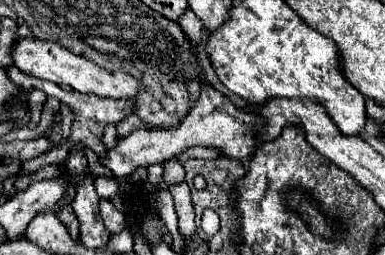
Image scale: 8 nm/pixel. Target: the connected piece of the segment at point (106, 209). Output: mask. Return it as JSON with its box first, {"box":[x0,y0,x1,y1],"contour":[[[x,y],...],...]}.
{"box":[99,199,125,233],"contour":[[[101,199],[99,209],[101,209],[101,219],[109,229],[109,233],[119,233],[125,227],[125,215],[117,211],[109,199]]]}

